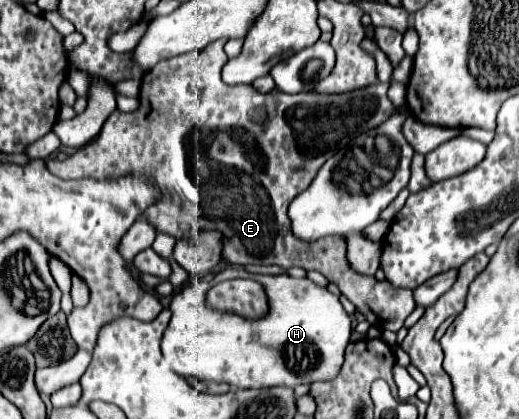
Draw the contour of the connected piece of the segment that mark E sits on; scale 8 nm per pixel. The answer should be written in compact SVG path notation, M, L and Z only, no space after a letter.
M217 41L209 43L201 51L177 55L173 61L159 61L143 75L139 107L135 111L123 113L115 109L105 121L101 133L91 143L81 147L65 161L47 159L47 169L61 179L105 179L125 173L145 173L153 177L153 181L161 185L163 191L161 201L147 209L147 219L155 225L157 231L181 239L189 235L195 237L203 229L217 229L223 233L225 259L235 265L281 265L287 269L301 267L305 271L319 271L343 291L343 295L365 315L373 327L383 325L383 331L389 329L397 333L415 309L415 301L423 307L433 305L445 291L453 287L459 269L449 269L437 277L431 277L415 291L395 289L387 279L379 281L377 277L357 273L347 261L347 247L343 237L335 235L315 243L303 243L293 237L291 221L287 217L289 203L311 185L317 171L329 157L333 157L359 133L375 129L399 111L387 97L387 85L377 81L365 89L343 95L317 95L313 91L287 95L277 89L263 95L253 85L223 83L221 67L229 59L223 51L223 45L225 41Z

